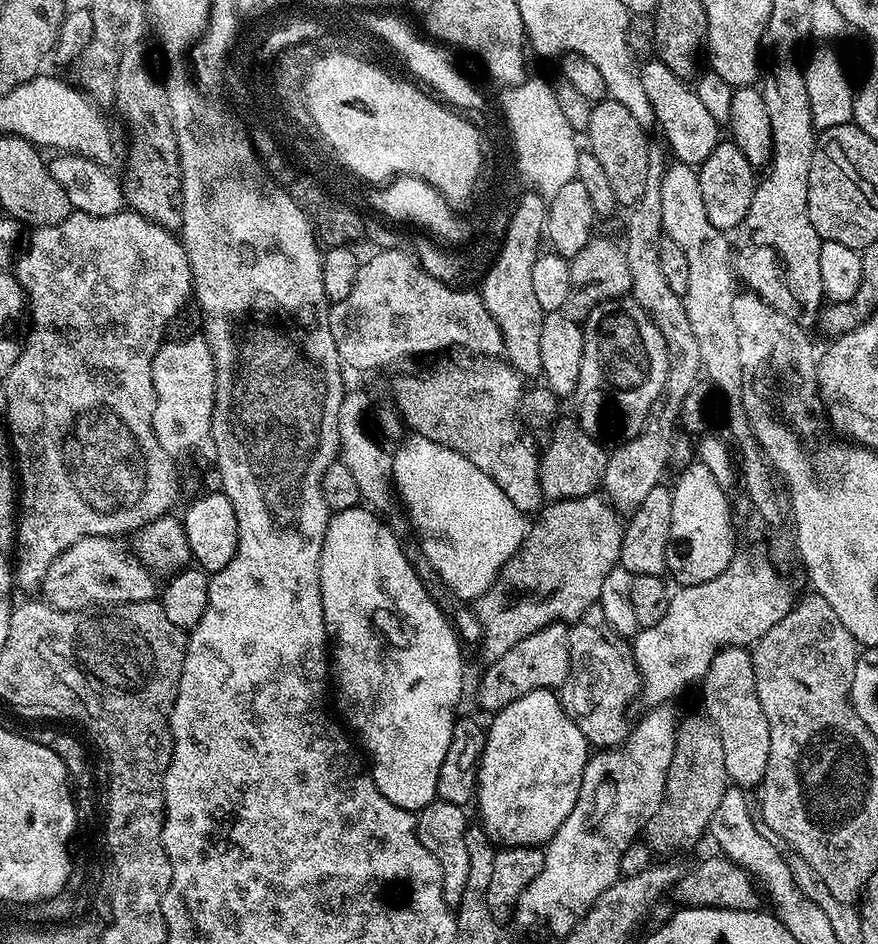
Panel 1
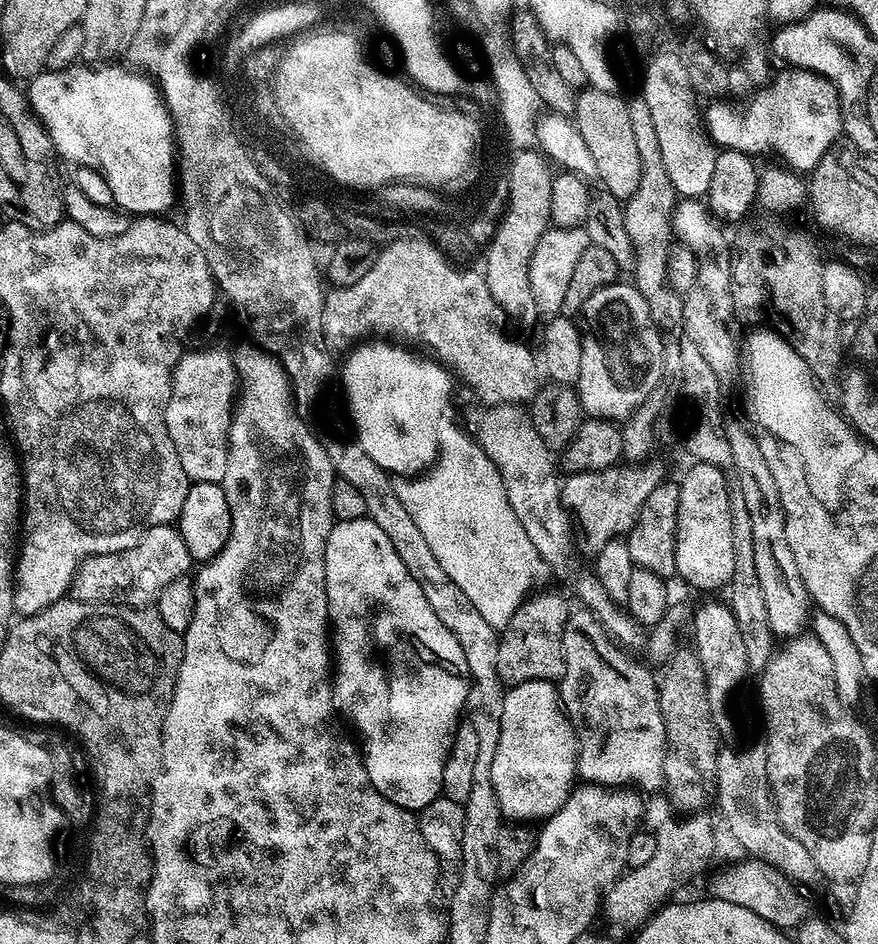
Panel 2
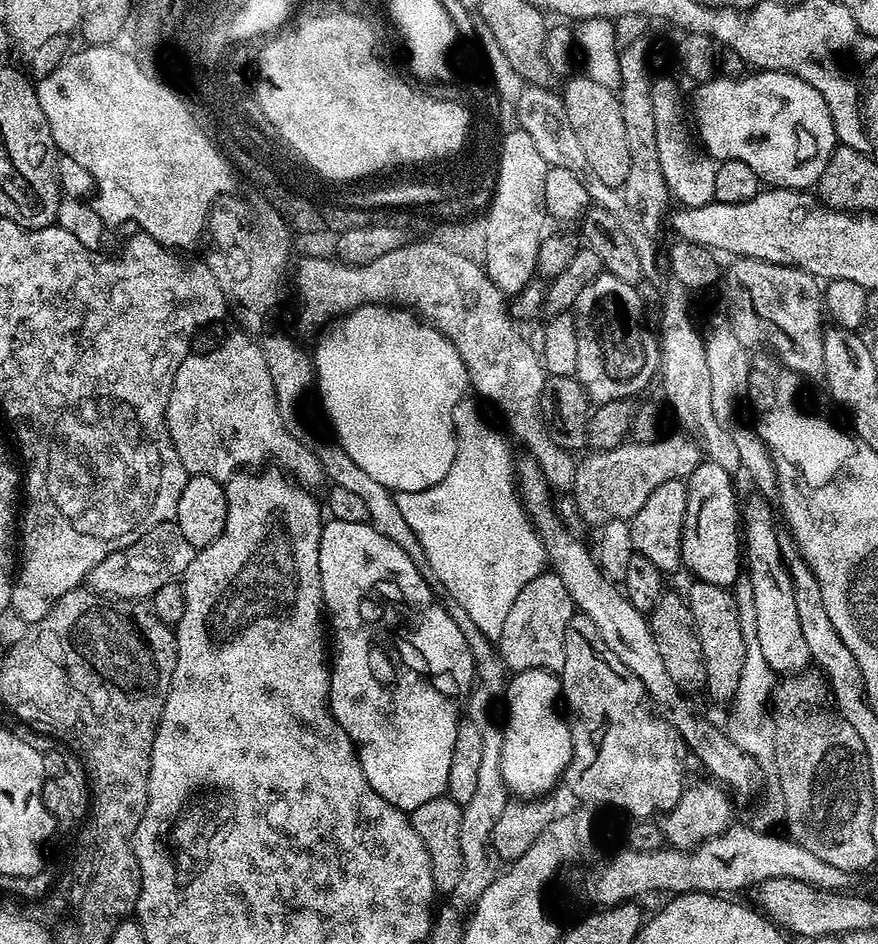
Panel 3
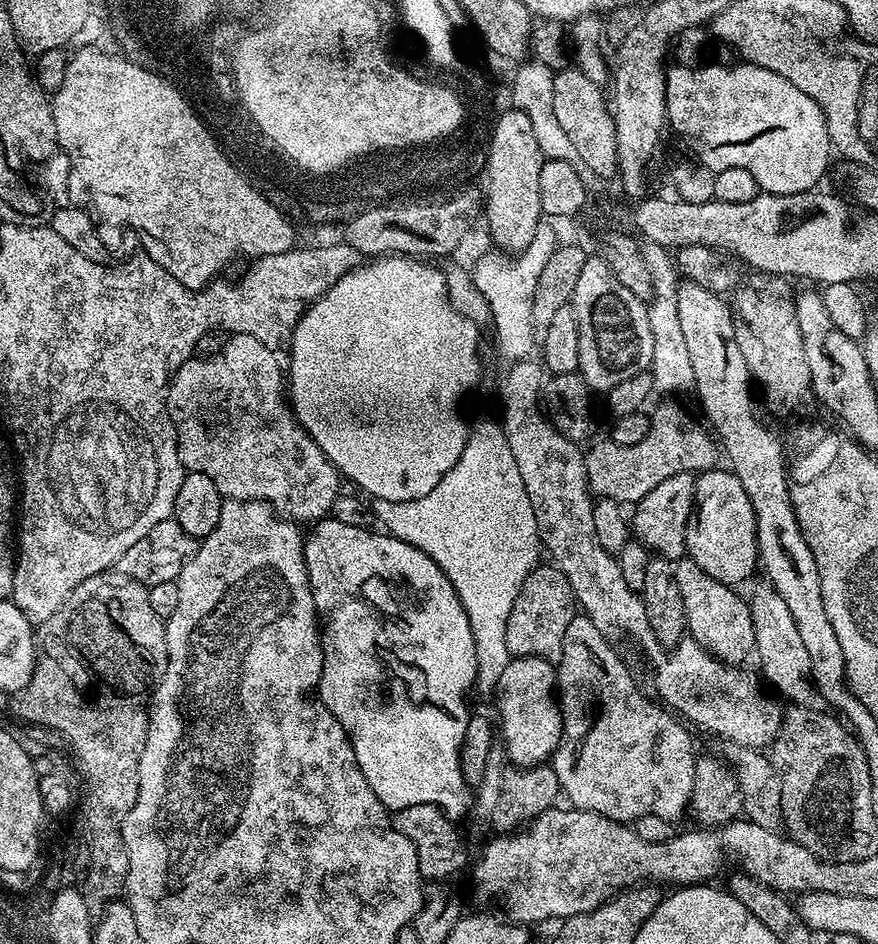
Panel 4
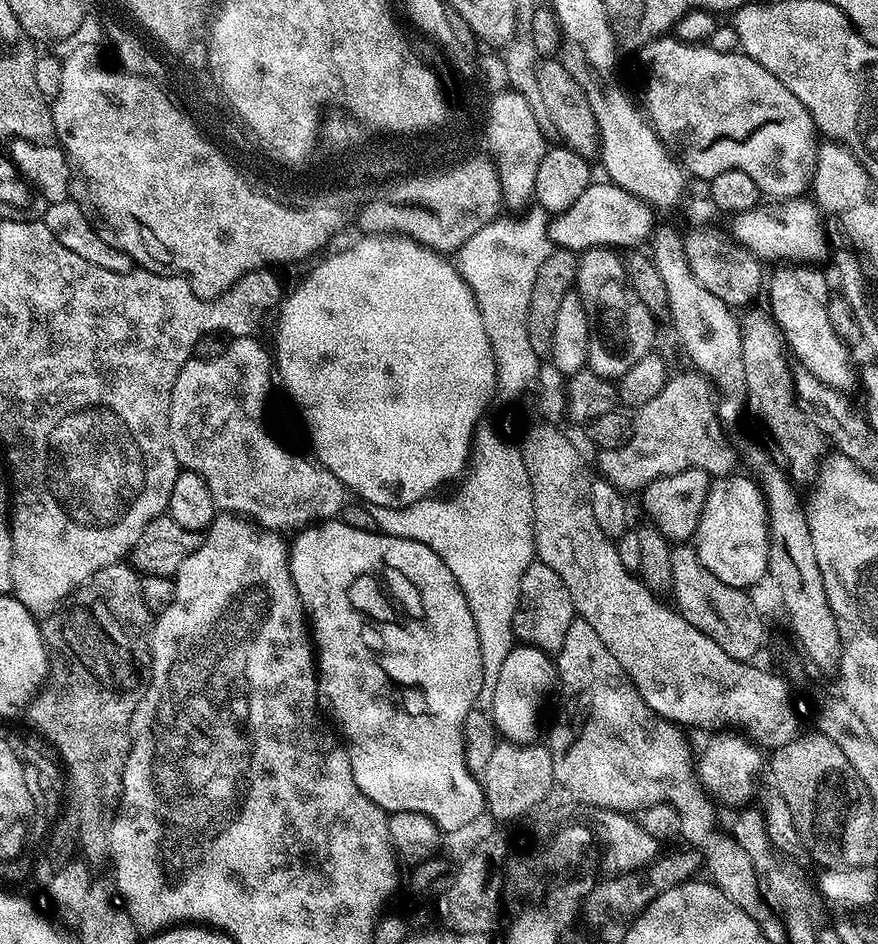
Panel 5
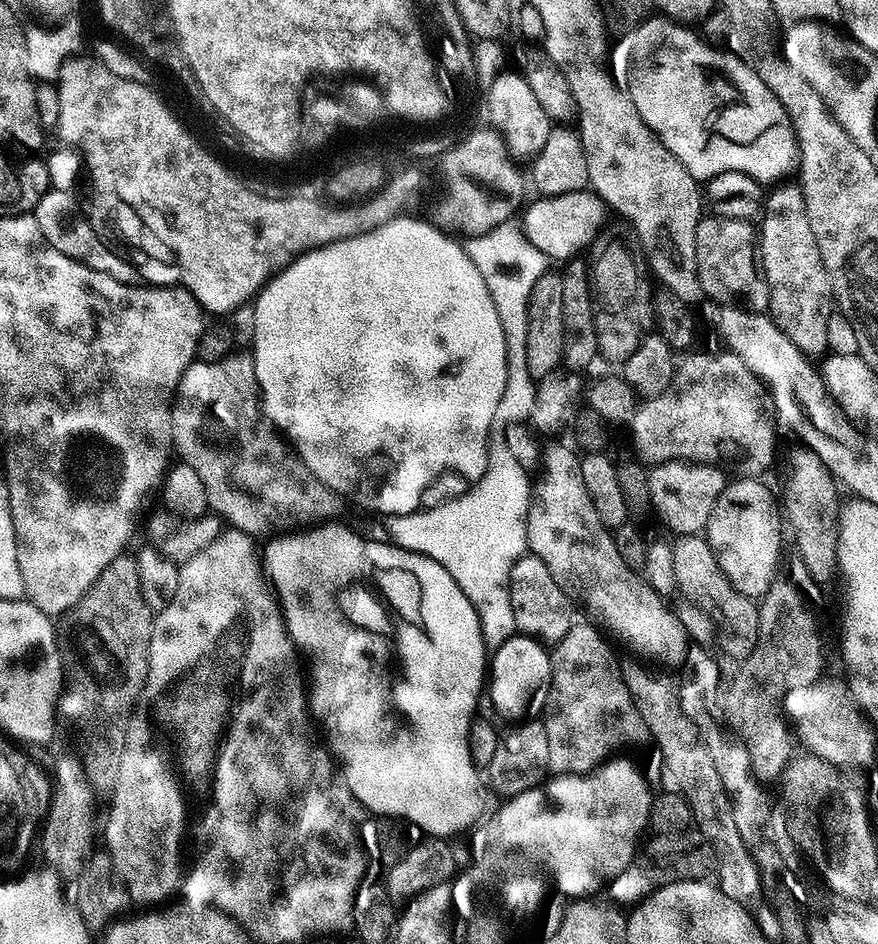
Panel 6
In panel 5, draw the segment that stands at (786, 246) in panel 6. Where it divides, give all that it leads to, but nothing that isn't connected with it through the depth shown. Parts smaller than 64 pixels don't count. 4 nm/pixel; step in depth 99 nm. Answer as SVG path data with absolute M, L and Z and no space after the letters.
M784 262L776 268L766 280L766 296L772 307L771 319L775 327L784 331L784 340L792 347L796 364L806 366L814 378L822 378L826 386L848 390L851 384L857 383L854 368L848 365L849 345L840 340L830 326L828 313L828 280L819 272L819 267L809 266L804 262Z

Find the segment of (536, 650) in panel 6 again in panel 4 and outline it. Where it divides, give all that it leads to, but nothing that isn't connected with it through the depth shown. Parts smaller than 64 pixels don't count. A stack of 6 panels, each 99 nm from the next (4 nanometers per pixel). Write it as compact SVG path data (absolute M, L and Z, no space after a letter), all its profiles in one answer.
M517 656L512 659L506 666L506 670L502 670L502 678L500 679L500 687L498 689L498 701L500 700L500 728L498 724L498 732L502 737L502 743L504 745L504 751L507 759L511 761L513 765L521 768L535 768L537 764L543 764L555 753L557 746L560 744L562 739L562 709L558 703L558 685L556 682L556 669L551 663L537 656Z

